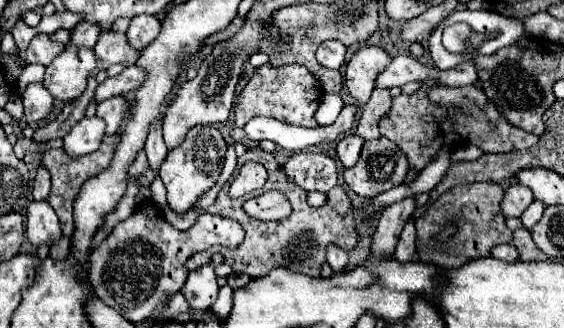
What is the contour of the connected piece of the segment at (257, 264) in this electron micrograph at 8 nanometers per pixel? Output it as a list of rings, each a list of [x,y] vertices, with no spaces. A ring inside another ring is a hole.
[[[260,147],[248,149],[242,157],[238,157],[238,169],[246,161],[258,161],[266,167],[270,179],[266,181],[266,189],[280,189],[286,193],[286,197],[292,203],[292,215],[286,217],[284,221],[252,221],[248,215],[242,215],[242,227],[246,231],[246,239],[238,249],[220,249],[224,251],[224,263],[216,267],[218,277],[228,277],[234,273],[246,273],[250,277],[264,277],[276,267],[286,267],[290,271],[304,273],[308,277],[320,277],[320,269],[326,263],[326,247],[328,245],[338,245],[344,251],[352,251],[358,243],[358,229],[354,223],[354,213],[352,213],[352,203],[346,191],[336,185],[328,197],[328,205],[314,209],[306,203],[306,191],[298,187],[294,181],[286,177],[278,161],[274,159],[272,153],[262,151]],[[306,235],[306,237],[304,237]]]

